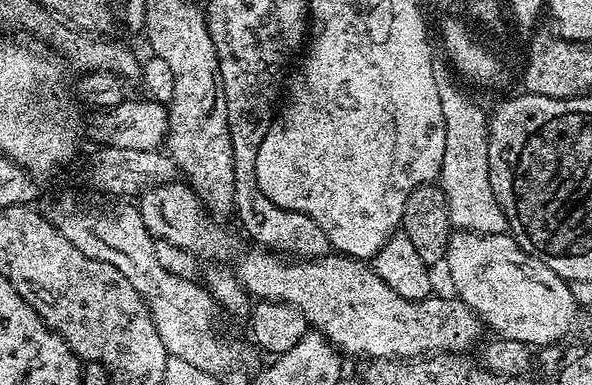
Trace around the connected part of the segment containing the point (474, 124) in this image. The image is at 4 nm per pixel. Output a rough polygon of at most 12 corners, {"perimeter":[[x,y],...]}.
{"perimeter":[[434,62],[450,224],[504,234],[489,176],[487,111]]}

